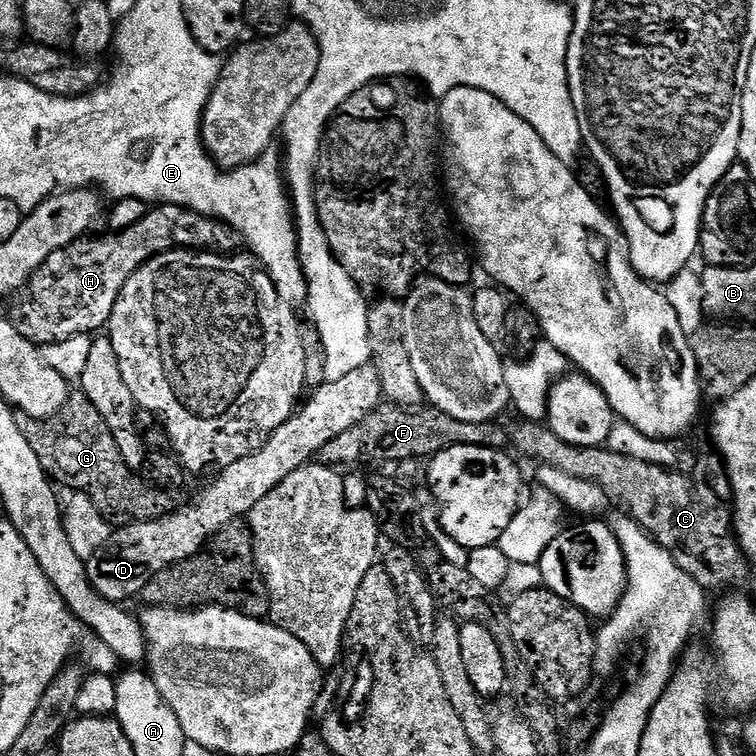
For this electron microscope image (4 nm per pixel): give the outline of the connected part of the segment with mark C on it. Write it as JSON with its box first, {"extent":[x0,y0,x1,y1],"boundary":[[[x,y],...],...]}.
{"extent":[510,419,750,594],"boundary":[[[521,419],[519,423],[510,428],[511,447],[514,446],[522,455],[537,460],[535,462],[537,465],[566,470],[566,474],[575,474],[578,478],[586,478],[602,486],[602,490],[606,490],[608,497],[615,503],[617,500],[618,503],[625,504],[625,506],[620,506],[626,509],[627,515],[634,517],[668,551],[670,558],[674,558],[674,562],[678,562],[678,566],[686,570],[690,578],[694,578],[694,582],[698,582],[698,586],[711,591],[713,588],[716,594],[720,594],[725,590],[739,589],[736,588],[739,584],[747,582],[750,565],[743,548],[740,547],[739,540],[734,535],[729,505],[725,501],[723,504],[712,493],[715,491],[708,484],[700,484],[689,473],[687,476],[686,473],[676,468],[654,466],[650,462],[642,462],[638,458],[618,454],[607,446],[583,448],[580,444],[562,442],[562,438],[552,433],[552,429],[544,422],[536,423],[532,420]]]}

